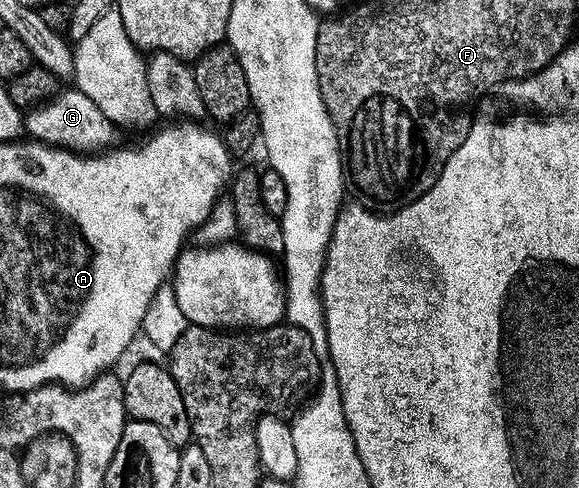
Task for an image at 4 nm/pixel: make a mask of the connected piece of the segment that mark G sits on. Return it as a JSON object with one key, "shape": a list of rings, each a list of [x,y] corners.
{"shape":[[[67,87],[56,92],[54,96],[36,103],[32,107],[35,109],[31,113],[29,111],[26,113],[26,131],[41,142],[74,150],[80,154],[110,149],[116,143],[117,125],[109,118],[105,118],[101,110],[97,110],[97,102],[93,102],[93,98],[81,94],[81,90],[77,87]]]}

